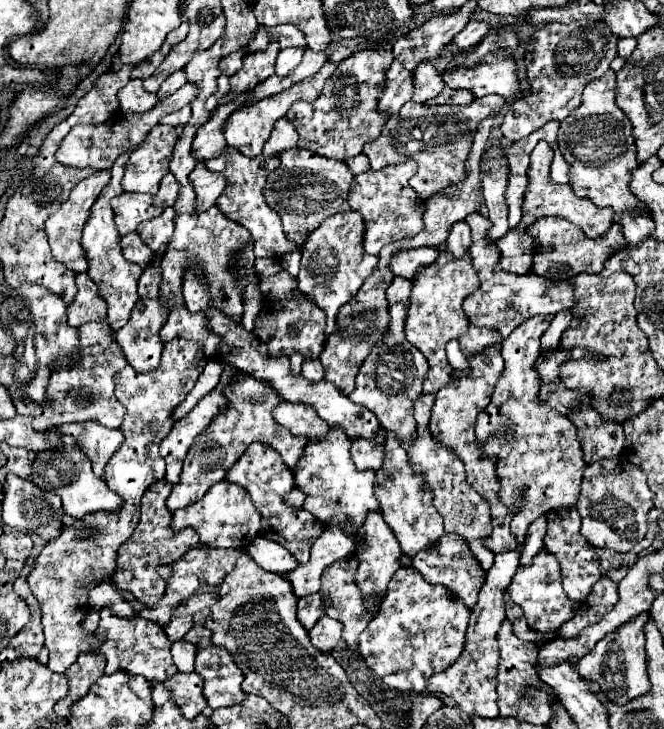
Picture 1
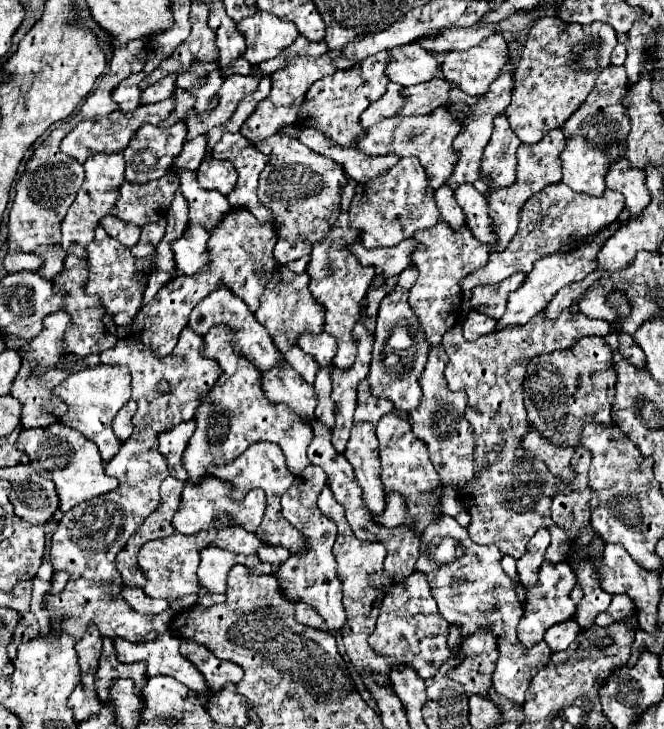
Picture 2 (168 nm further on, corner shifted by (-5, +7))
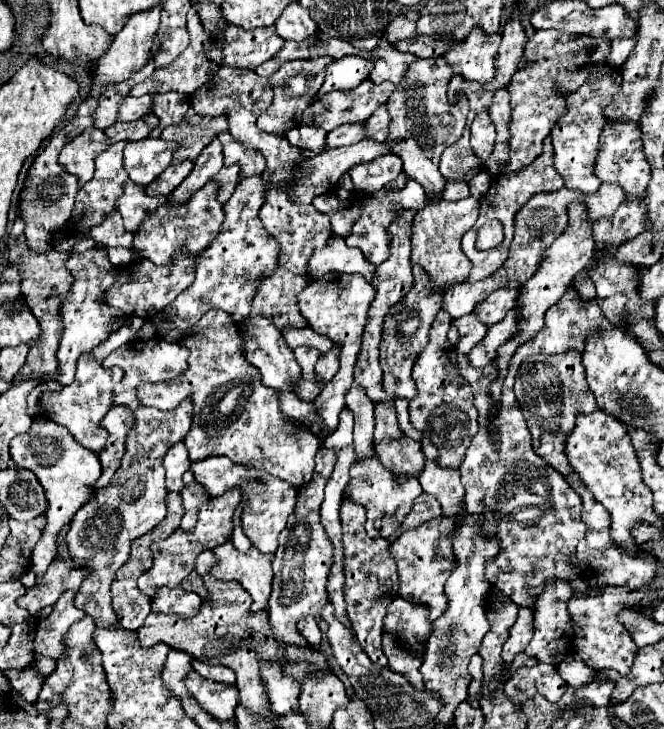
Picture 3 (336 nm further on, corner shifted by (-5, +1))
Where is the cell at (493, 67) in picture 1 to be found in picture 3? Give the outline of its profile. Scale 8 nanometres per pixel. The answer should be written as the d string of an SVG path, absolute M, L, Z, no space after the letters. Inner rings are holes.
M474 29L466 41L454 43L454 49L450 49L444 57L450 63L454 75L484 85L496 75L496 51L500 39L500 33L486 35L480 29Z

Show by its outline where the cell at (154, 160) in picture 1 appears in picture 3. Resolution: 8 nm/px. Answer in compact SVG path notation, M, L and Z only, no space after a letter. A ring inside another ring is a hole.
M138 139L128 141L124 147L124 169L138 185L150 185L170 163L180 145L164 139Z

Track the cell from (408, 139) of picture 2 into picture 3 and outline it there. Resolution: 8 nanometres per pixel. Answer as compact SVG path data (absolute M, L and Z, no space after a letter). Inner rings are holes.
M362 139L360 143L328 149L324 153L314 155L310 159L310 167L314 169L310 179L302 181L302 185L294 185L296 189L290 191L290 197L294 197L294 201L298 201L298 203L312 203L312 199L318 193L324 193L324 191L312 191L312 189L334 187L336 181L340 179L340 175L346 173L350 167L390 153L390 147L396 143L398 141L382 141L380 143L380 141L372 141L372 139Z

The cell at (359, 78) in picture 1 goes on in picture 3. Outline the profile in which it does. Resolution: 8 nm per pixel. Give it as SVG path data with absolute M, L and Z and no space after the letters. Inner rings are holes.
M372 79L362 81L356 89L350 89L350 91L330 91L330 93L326 93L326 95L322 95L310 103L310 109L306 109L302 123L322 127L324 131L332 131L332 129L340 127L342 123L366 121L366 117L370 117L382 103L388 101L392 91L394 91L394 85L390 85L390 83L376 85Z

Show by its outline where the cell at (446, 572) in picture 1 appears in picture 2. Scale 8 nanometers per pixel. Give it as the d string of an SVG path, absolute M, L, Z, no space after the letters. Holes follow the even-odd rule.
M442 515L442 519L438 519L438 523L426 527L426 531L422 531L422 553L416 561L416 571L422 571L428 577L432 595L438 601L438 609L448 623L456 621L462 627L462 633L466 637L478 629L486 629L486 631L494 633L500 657L496 661L496 671L492 675L492 681L500 695L506 695L506 699L508 697L514 699L514 703L522 703L530 681L550 660L550 649L544 641L536 643L530 649L526 649L518 641L516 627L518 627L518 621L520 621L524 609L516 597L514 581L500 567L500 559L502 559L502 553L498 551L498 547L474 543L470 539L466 527L458 525L456 519ZM446 535L456 541L458 555L452 563L438 567L438 563L428 555L428 545L432 543L434 537L446 537Z

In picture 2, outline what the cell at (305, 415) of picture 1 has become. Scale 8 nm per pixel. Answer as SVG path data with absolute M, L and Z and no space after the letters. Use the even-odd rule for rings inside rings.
M282 361L282 367L262 373L262 389L266 397L274 403L286 403L304 423L314 419L316 393L310 383L306 383L290 363Z

